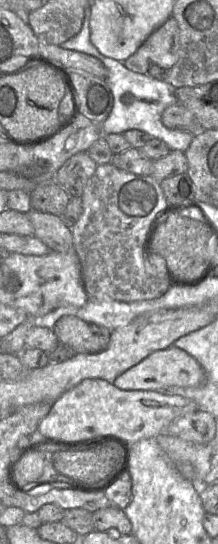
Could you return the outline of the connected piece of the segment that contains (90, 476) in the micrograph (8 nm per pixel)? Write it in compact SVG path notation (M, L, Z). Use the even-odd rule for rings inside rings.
M107 442L88 450L63 450L54 458L54 467L65 475L64 482L96 484L107 481L127 461L124 448Z

